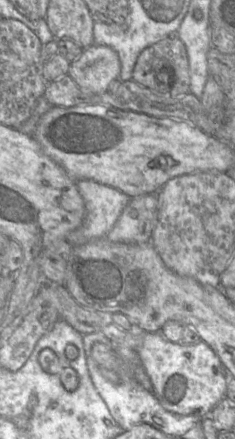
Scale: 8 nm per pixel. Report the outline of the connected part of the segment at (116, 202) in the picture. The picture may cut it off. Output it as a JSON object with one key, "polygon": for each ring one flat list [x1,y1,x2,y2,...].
{"polygon":[[93,180,76,181,86,213,81,226,66,237,72,247,105,237,131,199,118,189]]}

